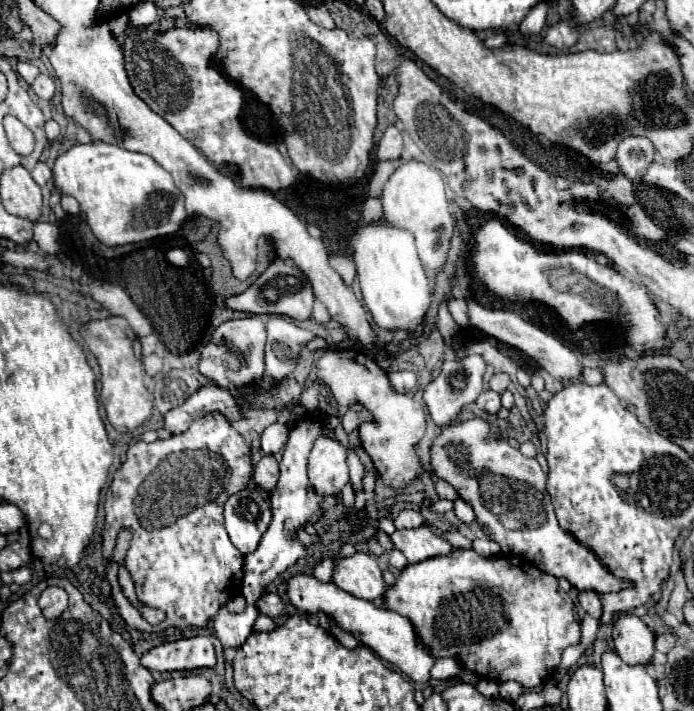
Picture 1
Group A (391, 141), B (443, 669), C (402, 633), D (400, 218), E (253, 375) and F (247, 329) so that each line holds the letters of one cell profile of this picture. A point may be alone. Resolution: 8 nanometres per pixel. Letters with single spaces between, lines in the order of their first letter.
A
B
C
D
E F

